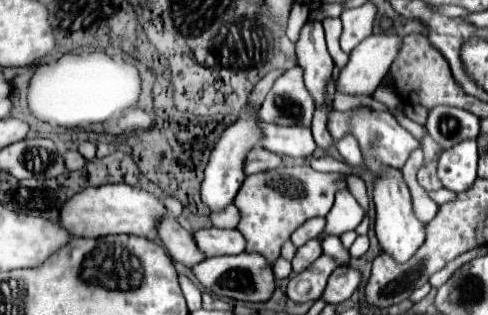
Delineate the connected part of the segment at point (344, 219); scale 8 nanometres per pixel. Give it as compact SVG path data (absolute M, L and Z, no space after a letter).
M343 189L335 195L335 205L327 215L327 227L325 235L341 235L345 231L353 231L363 219L363 209L357 203L357 199L351 195L349 189Z

